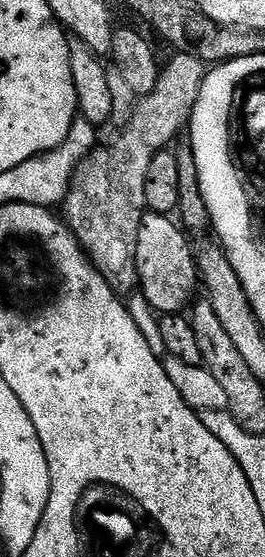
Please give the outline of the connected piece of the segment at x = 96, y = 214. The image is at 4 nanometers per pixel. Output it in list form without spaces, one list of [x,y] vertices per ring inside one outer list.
[[[193,55],[171,56],[173,59],[163,64],[157,85],[152,92],[143,96],[136,104],[132,120],[124,128],[120,139],[120,155],[103,155],[97,149],[76,168],[76,177],[72,181],[72,190],[67,192],[62,204],[62,215],[77,241],[84,246],[84,253],[106,277],[106,281],[121,296],[128,297],[137,290],[140,274],[138,273],[138,233],[140,222],[146,214],[146,176],[150,161],[158,152],[165,150],[168,143],[180,130],[189,126],[192,110],[198,101],[198,93],[204,84],[206,65]]]

